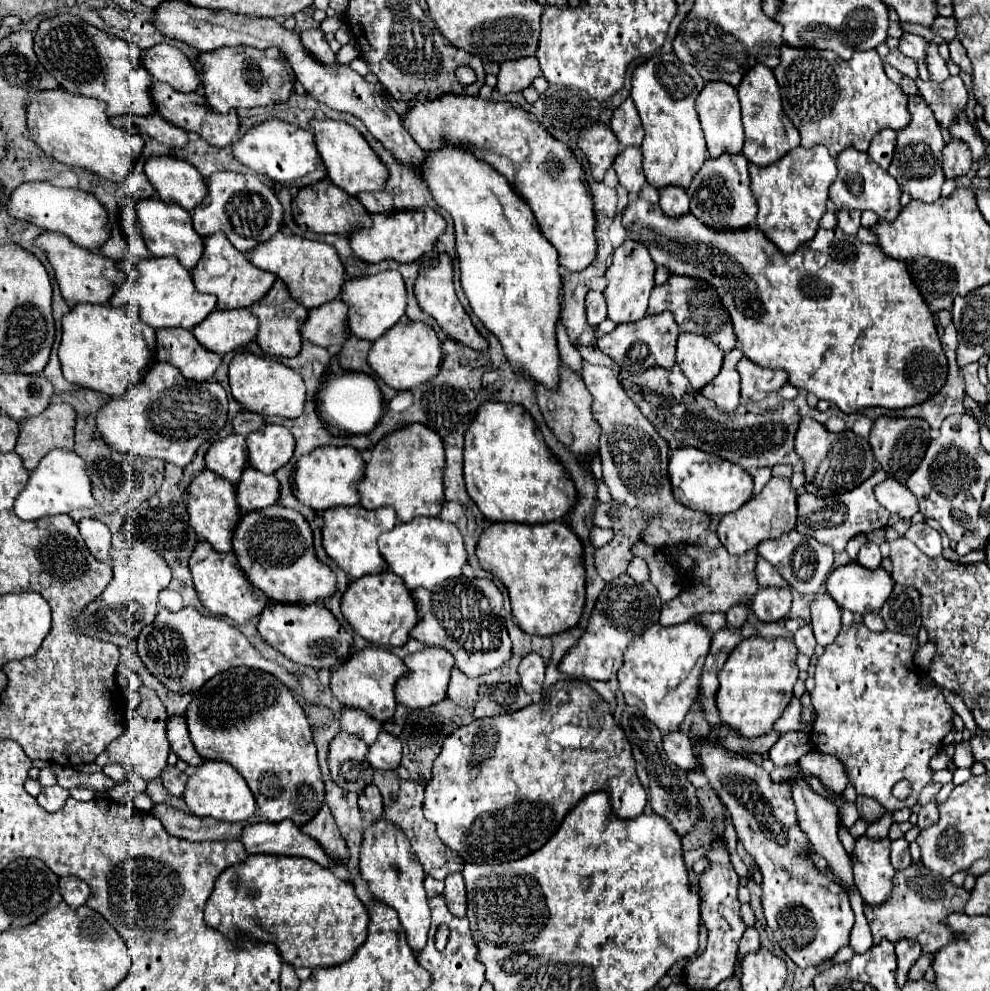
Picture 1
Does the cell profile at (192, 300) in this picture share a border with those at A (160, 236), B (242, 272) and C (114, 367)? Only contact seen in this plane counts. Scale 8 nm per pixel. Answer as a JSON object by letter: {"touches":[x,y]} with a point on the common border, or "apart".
{"A":{"touches":[176,258]},"B":{"touches":[202,291]},"C":{"touches":[139,311]}}

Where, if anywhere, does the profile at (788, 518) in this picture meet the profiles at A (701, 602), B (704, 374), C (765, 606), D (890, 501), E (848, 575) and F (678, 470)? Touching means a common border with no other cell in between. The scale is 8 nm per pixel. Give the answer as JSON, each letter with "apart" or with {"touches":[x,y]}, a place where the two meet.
{"A":{"touches":[727,550]},"B":"apart","C":"apart","D":"apart","E":"apart","F":{"touches":[737,508]}}

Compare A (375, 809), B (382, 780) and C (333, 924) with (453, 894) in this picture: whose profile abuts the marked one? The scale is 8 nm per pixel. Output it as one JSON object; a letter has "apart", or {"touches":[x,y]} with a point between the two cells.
{"A":"apart","B":{"touches":[452,872]},"C":"apart"}

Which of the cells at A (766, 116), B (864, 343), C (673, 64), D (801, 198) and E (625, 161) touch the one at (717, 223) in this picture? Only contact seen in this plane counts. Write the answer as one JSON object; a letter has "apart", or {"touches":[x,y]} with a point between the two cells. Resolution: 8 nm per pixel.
{"A":{"touches":[745,157]},"B":{"touches":[718,230]},"C":{"touches":[697,172]},"D":{"touches":[752,194]},"E":"apart"}

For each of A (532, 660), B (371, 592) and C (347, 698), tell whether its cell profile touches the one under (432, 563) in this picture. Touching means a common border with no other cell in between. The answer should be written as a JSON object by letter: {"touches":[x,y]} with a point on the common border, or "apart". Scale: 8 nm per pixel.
{"A":"apart","B":{"touches":[400,580]},"C":"apart"}

